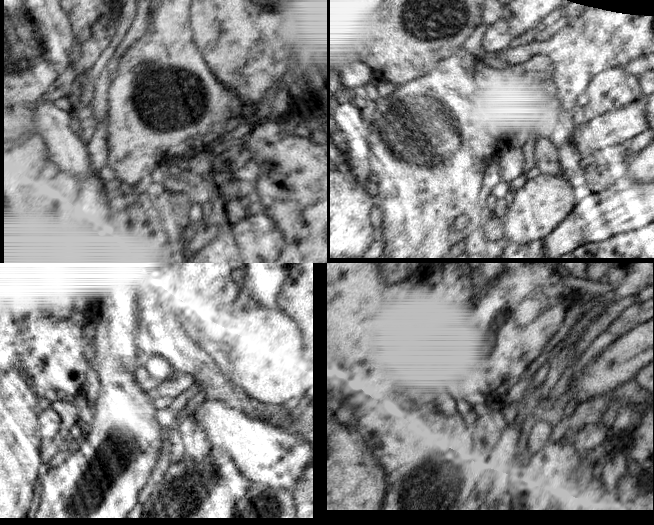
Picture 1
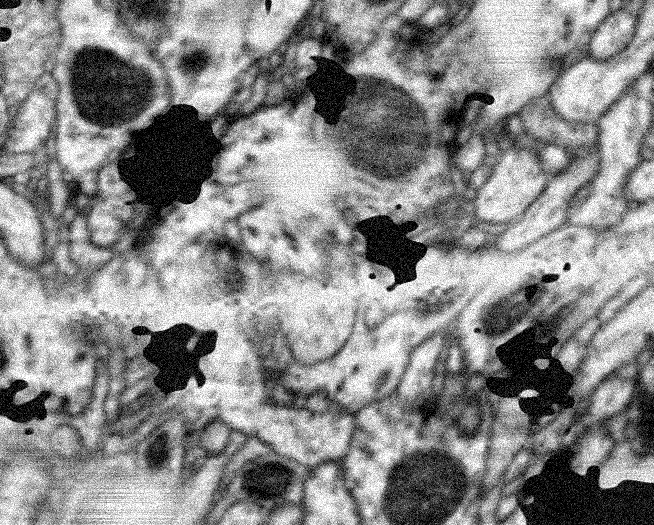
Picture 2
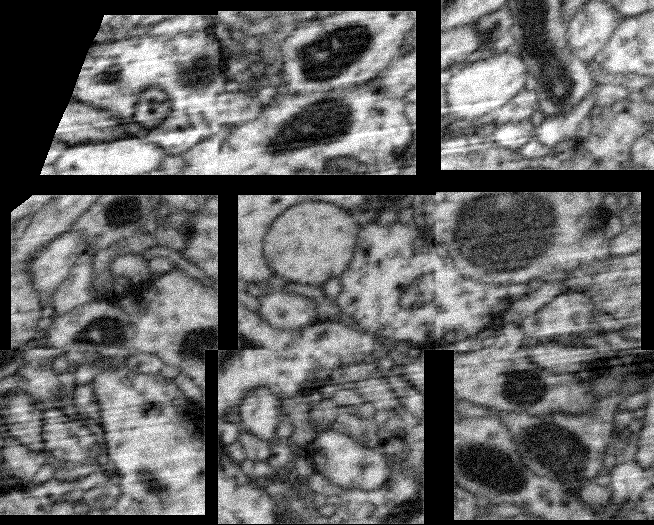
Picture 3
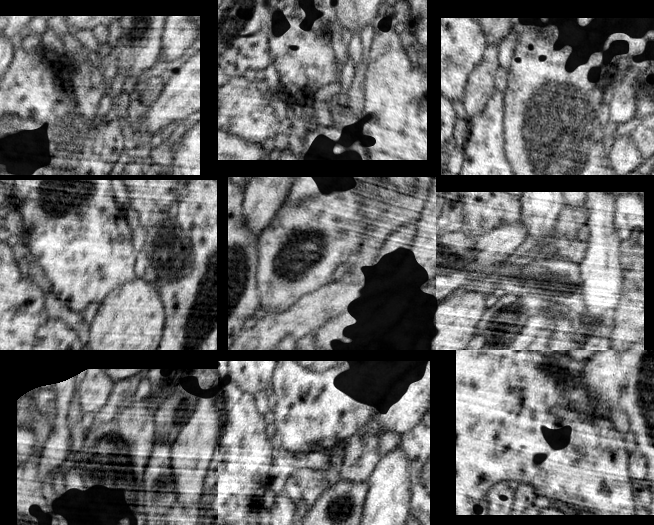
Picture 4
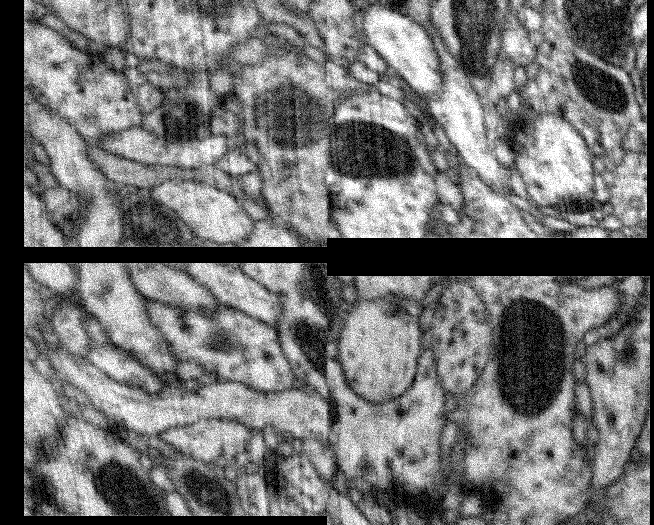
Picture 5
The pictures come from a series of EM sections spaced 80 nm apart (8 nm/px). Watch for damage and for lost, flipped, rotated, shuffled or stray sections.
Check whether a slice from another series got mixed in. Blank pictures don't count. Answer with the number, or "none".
none

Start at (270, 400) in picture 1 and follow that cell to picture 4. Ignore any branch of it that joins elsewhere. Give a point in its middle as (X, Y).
(127, 333)

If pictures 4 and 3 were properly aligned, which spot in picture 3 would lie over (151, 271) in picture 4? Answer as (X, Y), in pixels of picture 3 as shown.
(365, 211)

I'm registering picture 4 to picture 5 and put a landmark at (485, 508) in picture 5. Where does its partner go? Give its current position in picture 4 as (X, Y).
(263, 509)

